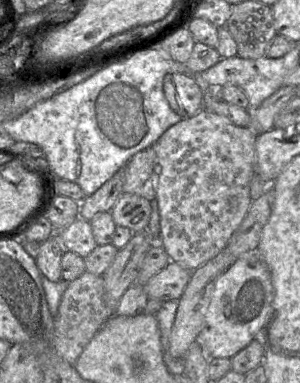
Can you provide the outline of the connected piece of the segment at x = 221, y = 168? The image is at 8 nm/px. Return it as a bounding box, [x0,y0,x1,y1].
[151,109,257,270]

